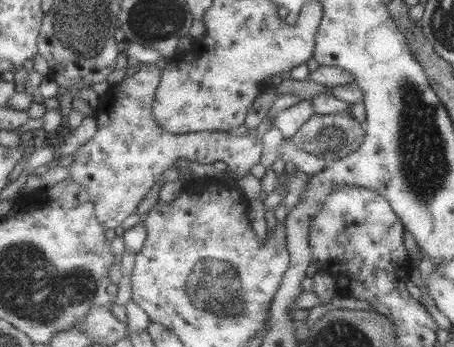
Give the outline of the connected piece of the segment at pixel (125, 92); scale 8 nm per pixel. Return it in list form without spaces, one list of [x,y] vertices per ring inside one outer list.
[[[139,64],[139,70],[131,75],[125,75],[121,82],[110,85],[108,90],[100,95],[97,111],[98,130],[84,145],[74,152],[74,162],[70,167],[70,178],[76,179],[81,186],[86,187],[95,200],[95,209],[100,223],[107,229],[121,227],[122,223],[136,213],[142,199],[150,193],[150,189],[160,181],[162,175],[173,174],[180,157],[201,164],[212,164],[214,161],[225,162],[235,173],[236,179],[251,172],[254,164],[261,161],[263,156],[263,138],[258,139],[253,132],[245,136],[236,136],[234,131],[203,131],[177,134],[165,130],[156,119],[154,104],[163,70],[155,64]]]

